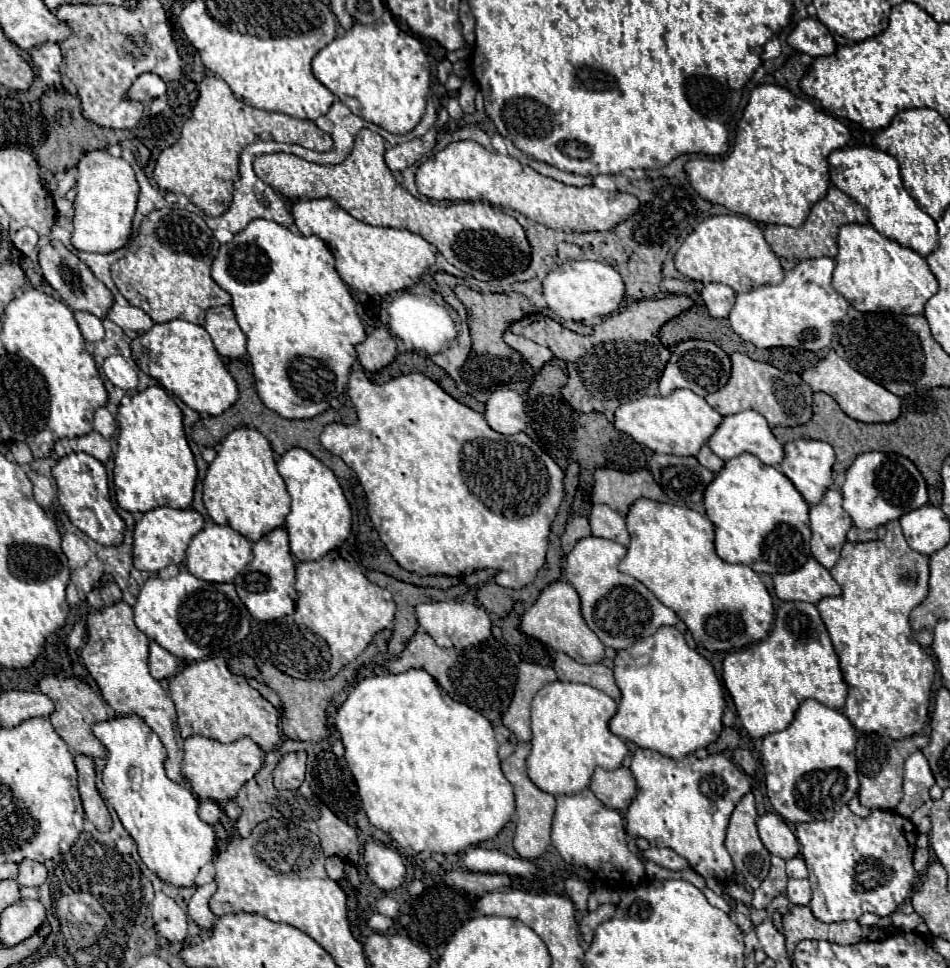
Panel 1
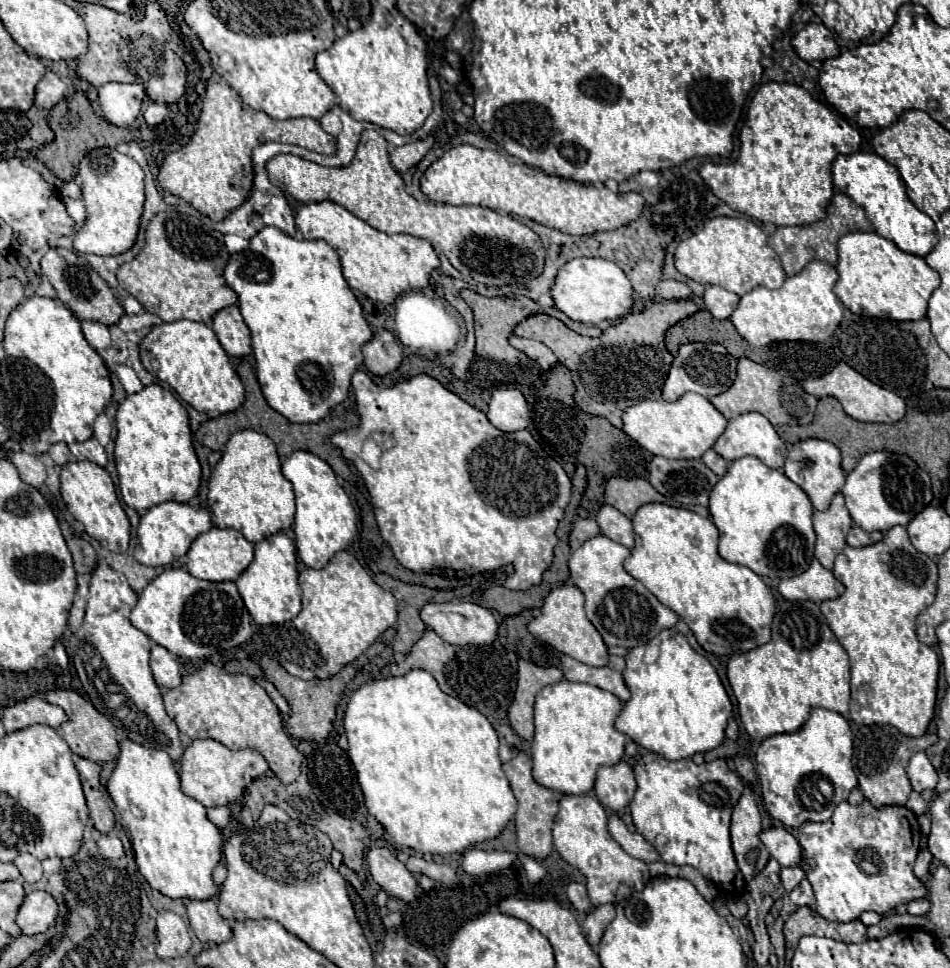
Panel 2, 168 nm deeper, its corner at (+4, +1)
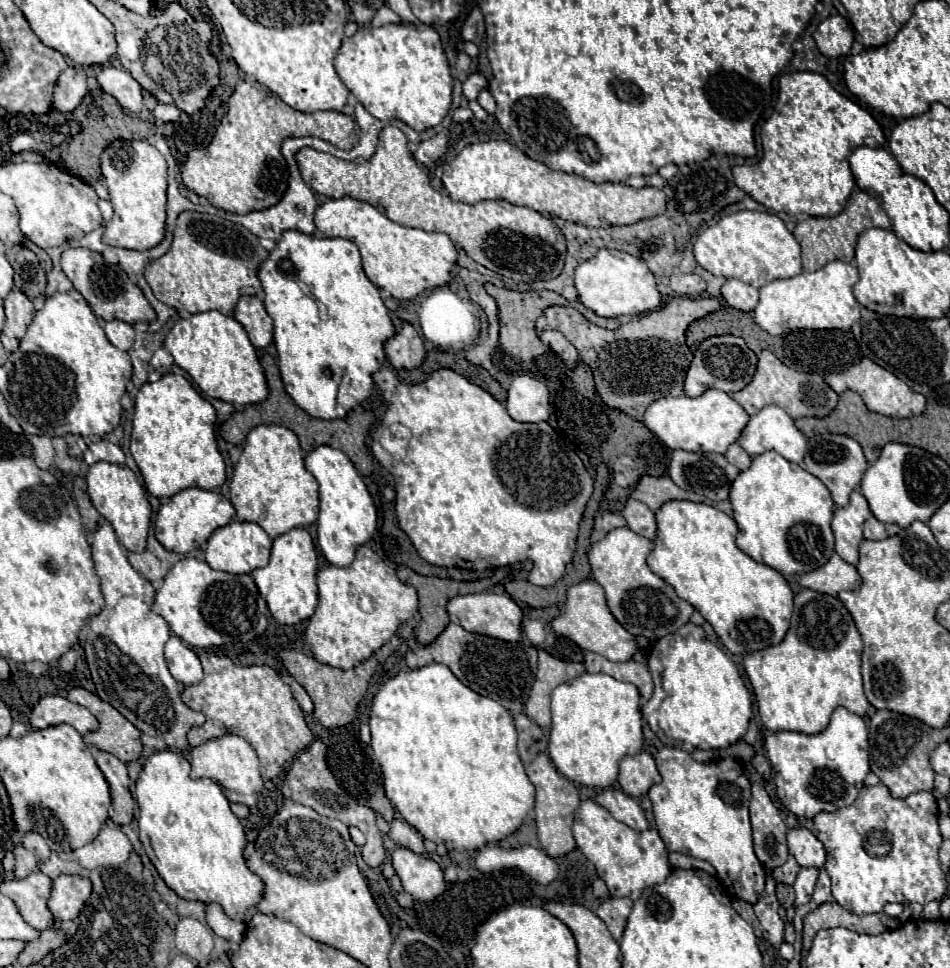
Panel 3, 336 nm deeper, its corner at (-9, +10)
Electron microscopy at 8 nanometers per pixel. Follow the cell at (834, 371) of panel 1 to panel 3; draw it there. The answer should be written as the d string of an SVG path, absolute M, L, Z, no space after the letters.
M862 358L858 364L854 364L852 368L844 370L844 372L836 372L836 374L826 374L824 376L826 384L836 392L842 394L844 390L854 390L862 396L864 404L868 406L868 410L884 414L884 416L896 416L896 418L908 418L908 416L916 416L922 414L924 406L926 406L926 398L918 392L912 392L900 378L896 378L892 372L884 370L882 366L874 364L868 358Z

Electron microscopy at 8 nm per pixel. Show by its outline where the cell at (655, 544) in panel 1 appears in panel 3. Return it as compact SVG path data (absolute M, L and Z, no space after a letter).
M670 500L658 508L656 524L658 524L658 532L654 540L654 550L648 554L650 570L662 580L666 580L682 600L690 602L712 624L714 632L722 642L734 640L746 652L762 650L782 642L790 626L794 594L780 572L752 560L736 546L734 540L736 540L738 526L732 516L708 504L690 502L690 500Z

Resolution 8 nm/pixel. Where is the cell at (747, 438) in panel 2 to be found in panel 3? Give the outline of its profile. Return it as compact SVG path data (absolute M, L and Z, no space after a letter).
M764 406L742 430L738 444L750 454L776 450L786 460L800 464L806 454L806 438L780 406Z

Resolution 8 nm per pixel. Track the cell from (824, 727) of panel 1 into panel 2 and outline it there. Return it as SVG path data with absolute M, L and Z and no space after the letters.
M813 709L809 721L797 733L783 733L767 737L757 749L757 775L763 789L763 799L767 811L781 821L785 827L801 827L807 821L827 821L831 819L835 807L847 801L853 787L857 787L857 777L853 773L853 733L847 719L835 711Z

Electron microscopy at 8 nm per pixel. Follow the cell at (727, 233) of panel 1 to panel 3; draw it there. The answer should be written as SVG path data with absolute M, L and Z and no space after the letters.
M740 210L708 226L694 242L696 262L714 276L736 278L760 288L776 278L792 278L802 272L800 244L784 222L768 211Z

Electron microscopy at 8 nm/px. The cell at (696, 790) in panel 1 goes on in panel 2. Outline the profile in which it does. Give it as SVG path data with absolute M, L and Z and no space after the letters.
M647 753L637 761L633 769L635 769L635 779L637 779L637 791L629 805L633 823L637 827L637 833L641 833L659 851L661 861L673 863L673 865L691 865L699 869L701 875L705 875L711 883L715 883L725 893L733 893L737 887L737 881L741 879L741 893L743 893L745 881L735 863L731 837L729 837L731 813L743 793L743 783L727 767L727 763L723 759L715 759L711 763L695 765L691 759L669 761L657 753Z

